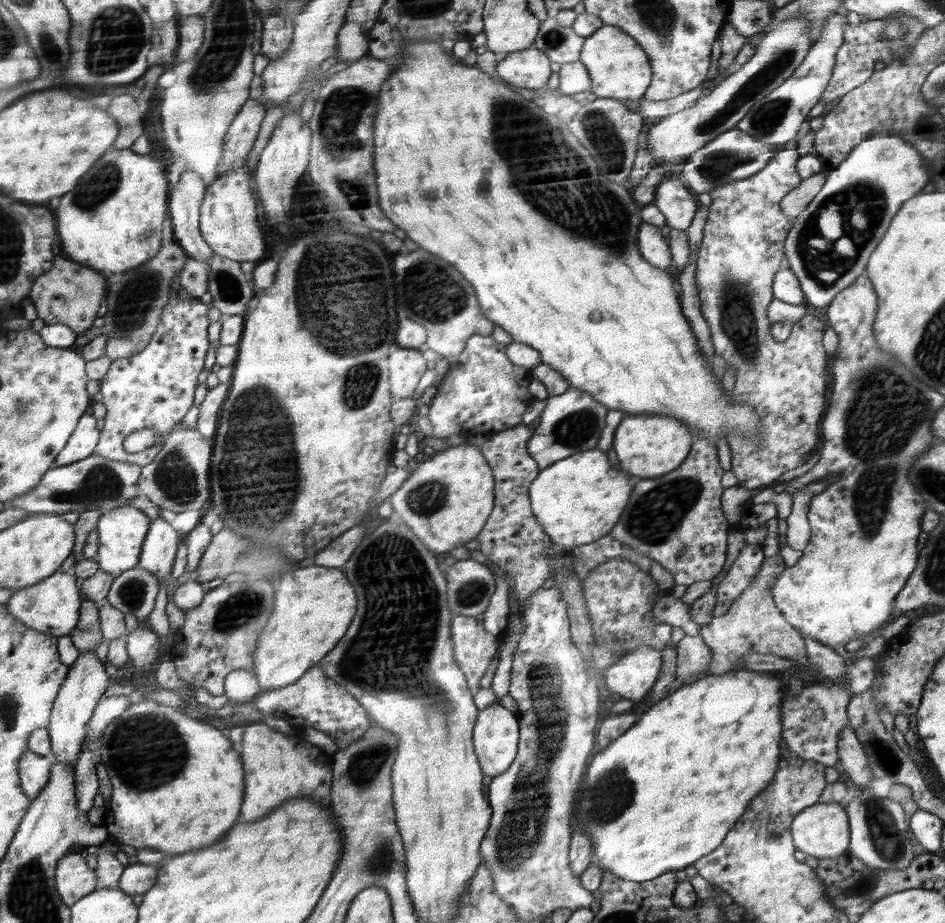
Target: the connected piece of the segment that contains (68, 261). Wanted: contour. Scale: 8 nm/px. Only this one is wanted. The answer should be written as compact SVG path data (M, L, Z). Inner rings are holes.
M57 256L55 260L54 268L34 283L30 298L35 302L39 318L42 318L46 325L64 323L81 335L93 328L102 300L108 292L108 282L102 274L96 272L96 269L82 262L74 261L69 257L62 258L62 256Z

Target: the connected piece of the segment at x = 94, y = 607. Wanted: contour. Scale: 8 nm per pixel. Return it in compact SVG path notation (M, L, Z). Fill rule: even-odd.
M85 599L84 601L81 621L71 637L81 653L90 653L90 651L96 651L96 648L105 641L102 629L101 604L94 602L94 600Z

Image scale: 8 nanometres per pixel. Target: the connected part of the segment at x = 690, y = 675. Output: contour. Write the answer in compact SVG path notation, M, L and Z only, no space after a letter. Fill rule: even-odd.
M686 635L676 645L676 679L670 683L670 692L678 690L680 686L693 683L706 677L712 649L704 643L699 635Z

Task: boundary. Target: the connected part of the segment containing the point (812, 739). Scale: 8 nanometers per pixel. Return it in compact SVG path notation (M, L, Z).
M862 657L846 666L846 680L844 682L840 682L840 684L834 682L834 686L830 686L830 688L814 682L806 684L802 692L795 696L784 685L786 700L782 701L782 738L784 738L787 748L798 753L802 758L812 759L817 763L826 763L826 766L830 767L839 767L838 735L848 725L846 708L852 696L870 689L872 682L874 682L874 676L876 676L875 669L876 664L873 658Z

